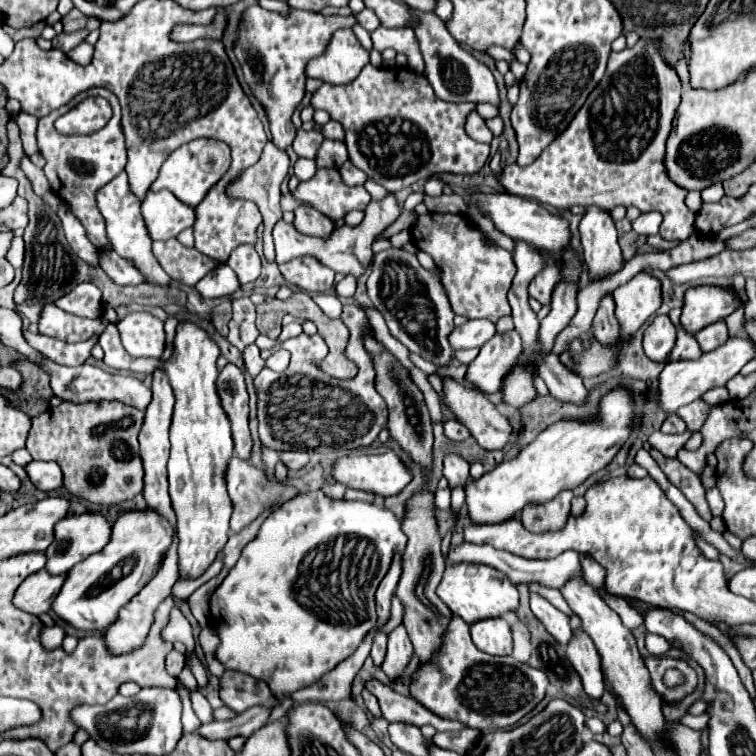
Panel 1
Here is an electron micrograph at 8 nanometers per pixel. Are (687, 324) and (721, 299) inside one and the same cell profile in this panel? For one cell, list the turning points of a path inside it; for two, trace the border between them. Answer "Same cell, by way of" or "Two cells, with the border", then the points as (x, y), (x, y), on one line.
Same cell, by way of (698, 305)

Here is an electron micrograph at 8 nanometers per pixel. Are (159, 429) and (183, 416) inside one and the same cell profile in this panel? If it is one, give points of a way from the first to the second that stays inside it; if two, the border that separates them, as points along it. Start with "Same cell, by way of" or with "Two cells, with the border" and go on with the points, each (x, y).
Two cells, with the border (152, 375), (154, 372), (162, 371), (168, 377), (175, 396), (170, 426), (170, 459), (167, 463), (169, 493), (173, 508)

